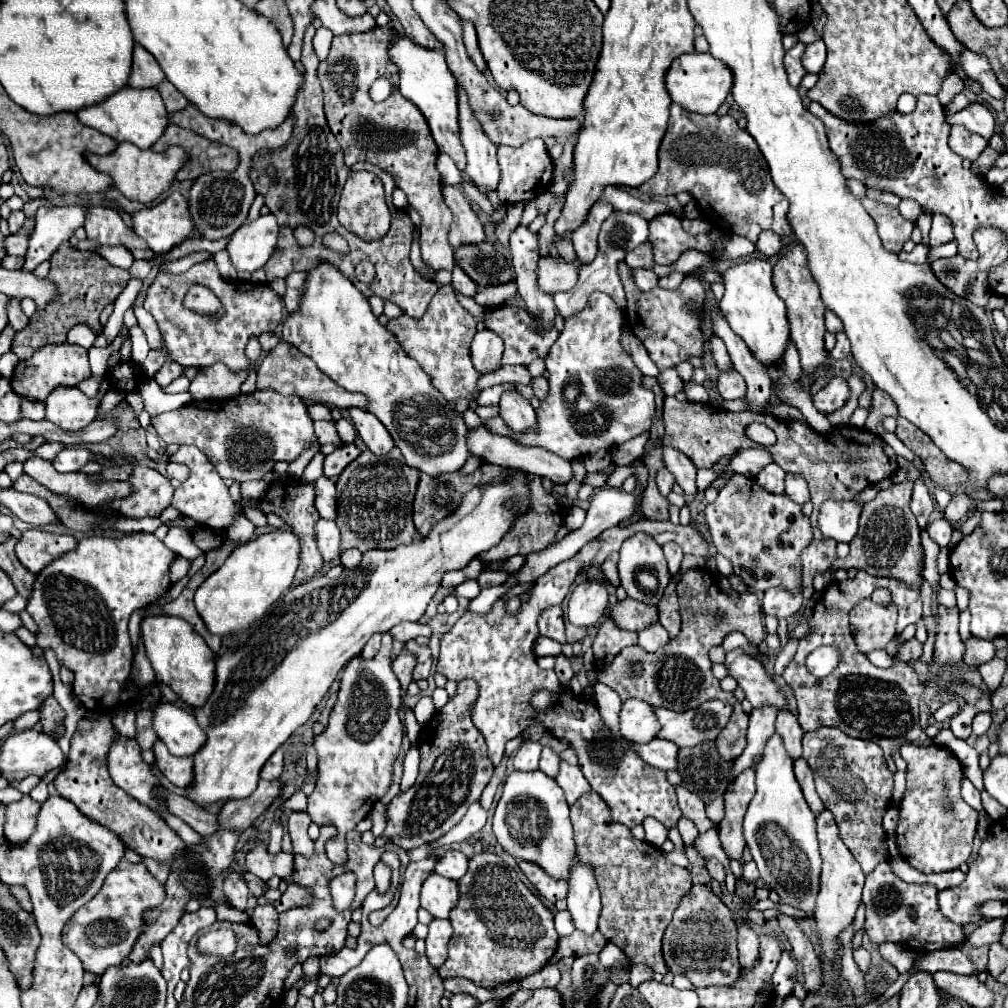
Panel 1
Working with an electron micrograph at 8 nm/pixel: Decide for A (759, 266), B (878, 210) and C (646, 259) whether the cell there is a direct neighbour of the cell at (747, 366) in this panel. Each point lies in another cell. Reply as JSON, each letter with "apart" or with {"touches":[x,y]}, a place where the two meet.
{"A":{"touches":[743,340]},"B":"apart","C":"apart"}

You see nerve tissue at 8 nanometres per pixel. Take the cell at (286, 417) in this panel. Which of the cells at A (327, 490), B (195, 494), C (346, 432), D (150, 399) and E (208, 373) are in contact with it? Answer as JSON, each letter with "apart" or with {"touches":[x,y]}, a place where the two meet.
{"A":"apart","B":{"touches":[206,458]},"C":"apart","D":{"touches":[172,410]},"E":{"touches":[216,399]}}

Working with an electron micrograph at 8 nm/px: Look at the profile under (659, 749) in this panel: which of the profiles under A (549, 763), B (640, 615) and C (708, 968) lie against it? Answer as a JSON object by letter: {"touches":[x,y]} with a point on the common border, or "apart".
{"A":"apart","B":"apart","C":"apart"}

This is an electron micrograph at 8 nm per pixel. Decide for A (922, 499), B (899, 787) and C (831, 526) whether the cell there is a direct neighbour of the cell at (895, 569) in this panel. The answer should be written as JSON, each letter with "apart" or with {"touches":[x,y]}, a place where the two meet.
{"A":{"touches":[911,510]},"B":"apart","C":{"touches":[857,523]}}

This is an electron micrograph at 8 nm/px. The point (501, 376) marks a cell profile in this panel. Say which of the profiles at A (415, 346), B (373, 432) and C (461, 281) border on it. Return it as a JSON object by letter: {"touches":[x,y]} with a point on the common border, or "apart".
{"A":{"touches":[477,384]},"B":"apart","C":"apart"}

